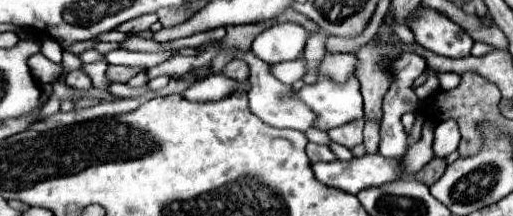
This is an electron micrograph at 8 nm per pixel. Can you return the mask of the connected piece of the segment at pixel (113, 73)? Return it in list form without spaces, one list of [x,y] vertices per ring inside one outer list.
[[[118,65],[118,67],[110,67],[108,69],[108,77],[114,79],[116,83],[126,83],[128,79],[132,79],[134,75],[138,75],[140,71],[146,71],[146,67],[126,67],[126,65]]]

